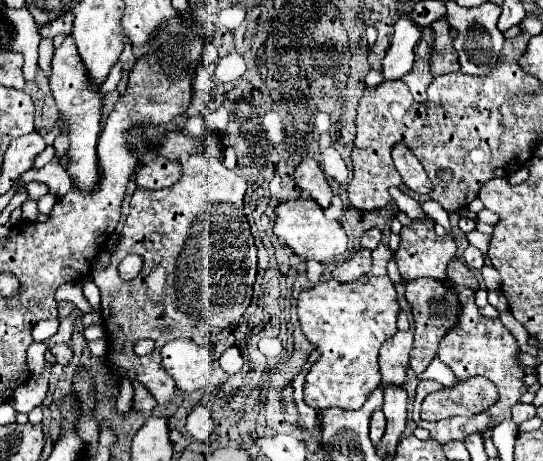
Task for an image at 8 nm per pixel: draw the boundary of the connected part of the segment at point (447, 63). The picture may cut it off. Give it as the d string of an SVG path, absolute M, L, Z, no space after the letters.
M445 16L435 20L431 24L435 30L435 46L431 54L431 72L433 76L439 74L449 74L449 72L459 72L459 56L453 48L453 36L451 36L451 26Z

